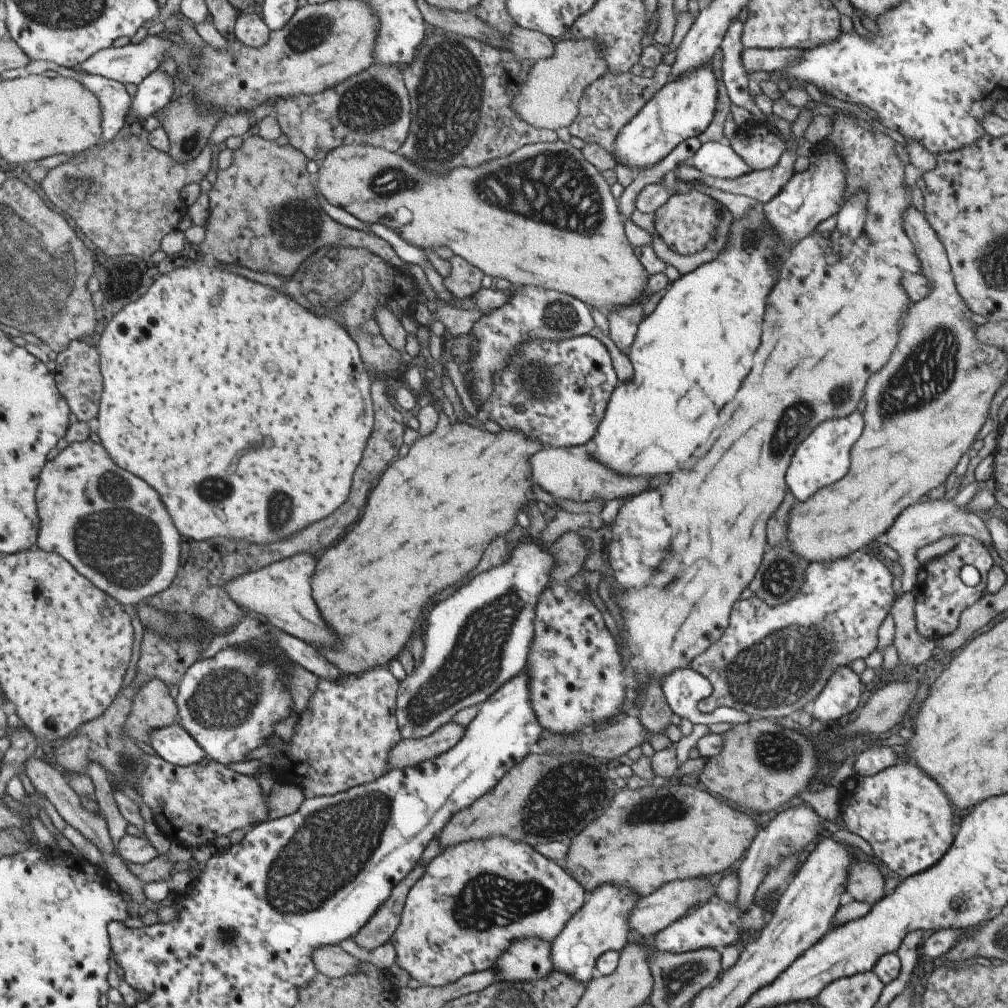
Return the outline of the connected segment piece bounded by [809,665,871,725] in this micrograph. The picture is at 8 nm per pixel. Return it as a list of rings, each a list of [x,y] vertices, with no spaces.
[[[850,665],[840,666],[828,678],[809,710],[824,725],[835,725],[839,718],[858,710],[870,690],[870,686],[861,681],[860,675]]]

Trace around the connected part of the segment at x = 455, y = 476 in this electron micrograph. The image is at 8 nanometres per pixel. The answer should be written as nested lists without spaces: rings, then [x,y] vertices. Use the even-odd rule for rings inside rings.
[[[442,412],[436,428],[415,441],[408,454],[396,459],[380,476],[354,528],[318,560],[312,576],[312,596],[320,616],[340,640],[340,648],[330,650],[324,646],[318,652],[342,673],[355,675],[371,668],[386,667],[394,660],[406,647],[404,644],[426,602],[436,592],[464,578],[480,562],[488,542],[514,526],[520,504],[524,506],[526,500],[532,498],[530,456],[542,448],[546,446],[528,440],[518,430],[491,433],[461,420],[451,424]]]

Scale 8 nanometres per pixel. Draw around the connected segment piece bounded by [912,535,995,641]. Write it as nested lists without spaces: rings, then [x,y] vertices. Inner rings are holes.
[[[969,535],[959,536],[958,543],[951,551],[924,563],[918,570],[918,578],[912,590],[916,601],[914,605],[916,630],[924,638],[935,641],[952,634],[958,628],[960,614],[986,593],[988,570],[994,564],[990,556],[990,546]],[[966,564],[972,564],[980,572],[981,582],[975,587],[967,586],[960,579],[960,570]]]

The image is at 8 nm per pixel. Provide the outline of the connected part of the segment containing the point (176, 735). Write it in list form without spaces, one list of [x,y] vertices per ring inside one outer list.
[[[180,725],[152,730],[150,745],[156,754],[176,766],[198,764],[206,757],[206,752],[200,748],[198,742]]]

